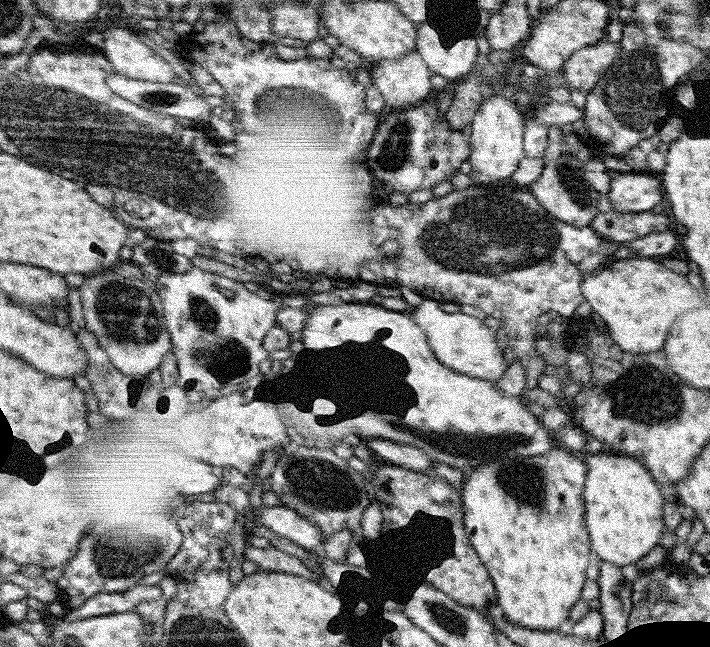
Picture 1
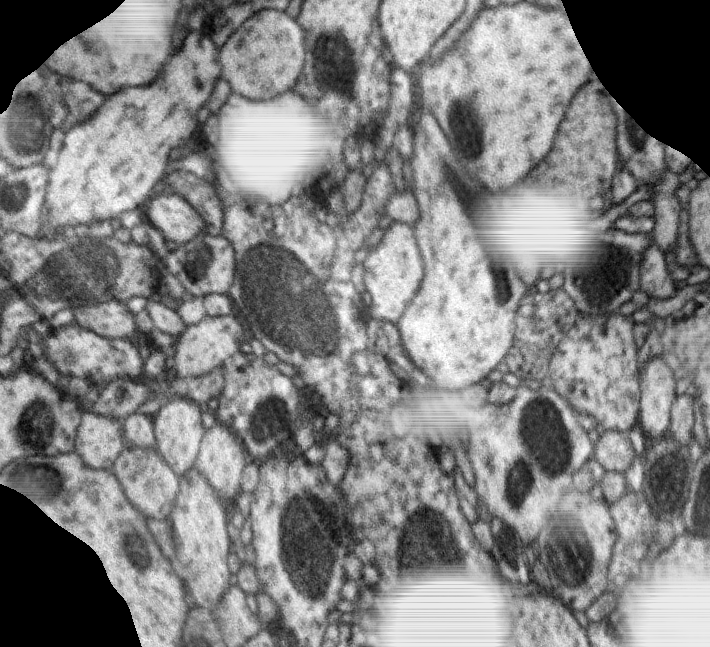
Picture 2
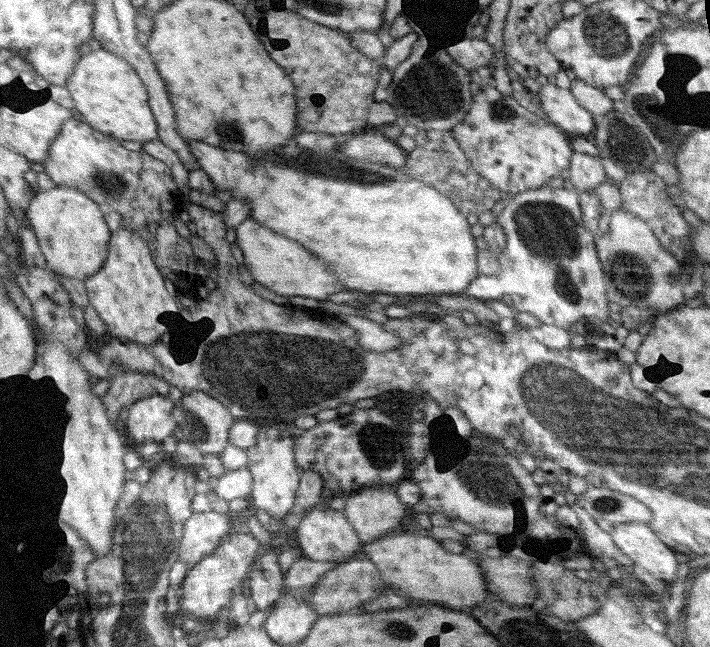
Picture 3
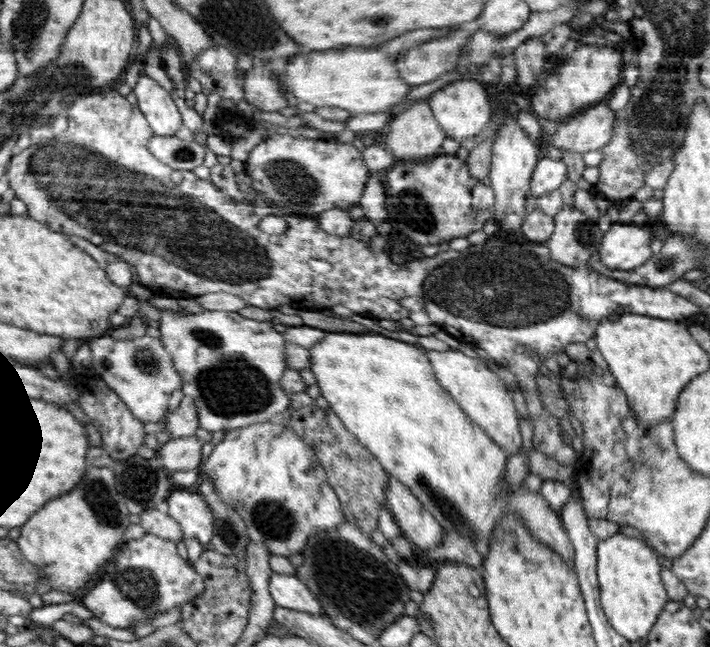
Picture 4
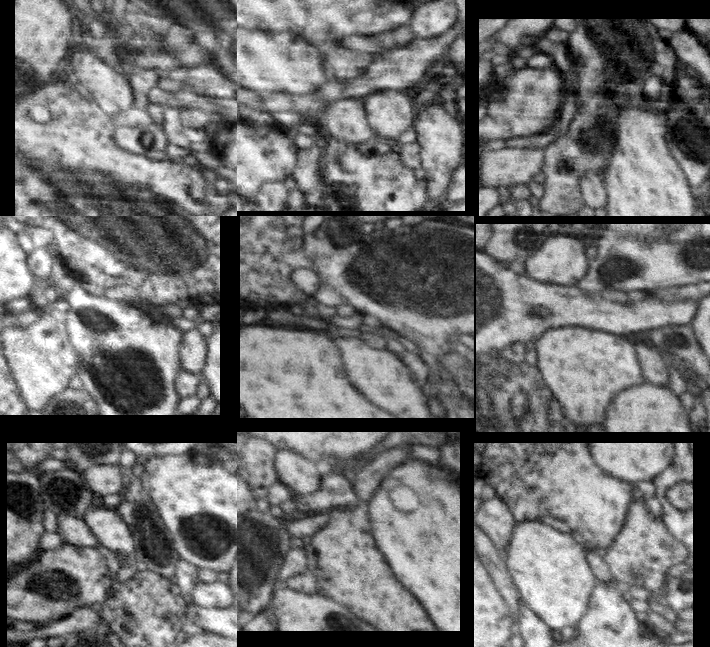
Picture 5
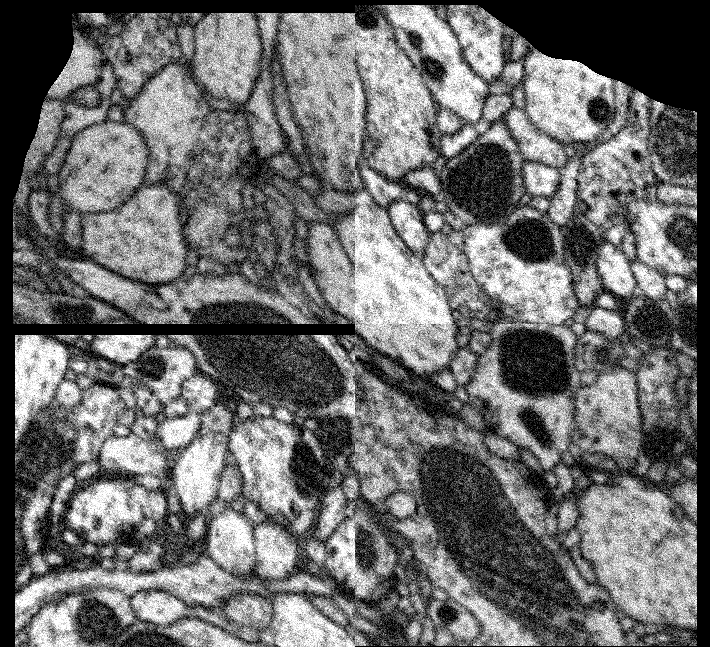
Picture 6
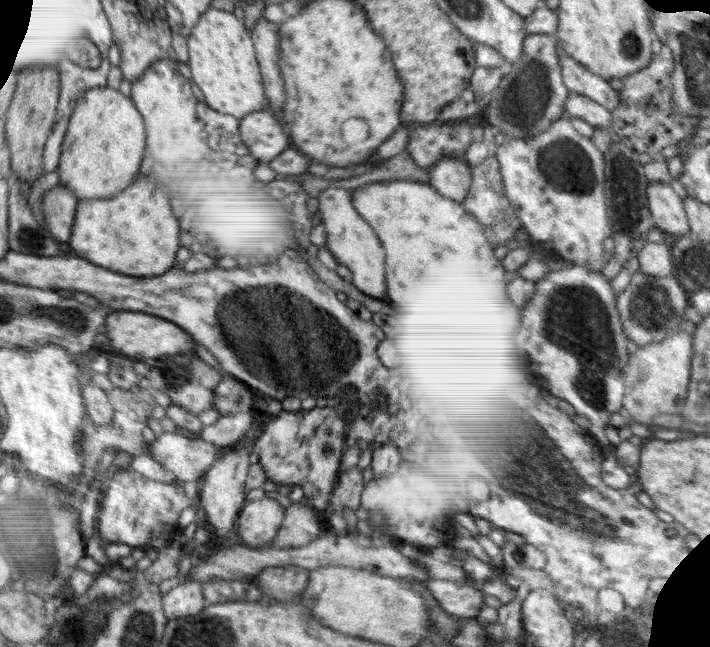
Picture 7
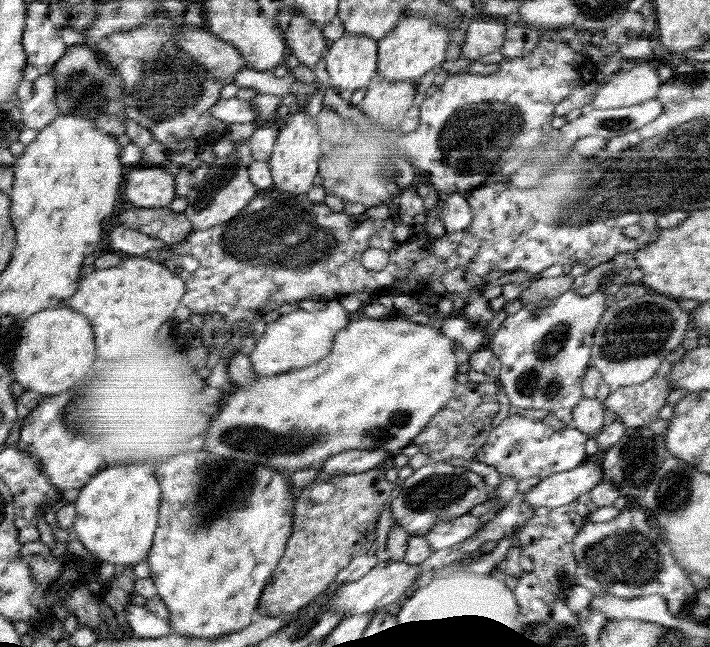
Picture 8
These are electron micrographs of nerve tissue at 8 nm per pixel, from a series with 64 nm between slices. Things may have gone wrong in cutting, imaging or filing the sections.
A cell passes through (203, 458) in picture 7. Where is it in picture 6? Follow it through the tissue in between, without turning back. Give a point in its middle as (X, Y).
(130, 454)

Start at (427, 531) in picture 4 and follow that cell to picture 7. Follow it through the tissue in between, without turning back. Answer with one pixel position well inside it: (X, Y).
(450, 176)

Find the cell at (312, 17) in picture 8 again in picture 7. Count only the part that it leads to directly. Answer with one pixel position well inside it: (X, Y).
(188, 597)

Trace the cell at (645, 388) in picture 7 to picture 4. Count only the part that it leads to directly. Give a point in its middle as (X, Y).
(142, 371)

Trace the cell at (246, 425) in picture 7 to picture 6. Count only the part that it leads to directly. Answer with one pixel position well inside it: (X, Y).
(174, 432)

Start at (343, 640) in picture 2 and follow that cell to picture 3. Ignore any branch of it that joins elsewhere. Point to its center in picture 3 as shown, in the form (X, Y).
(598, 540)

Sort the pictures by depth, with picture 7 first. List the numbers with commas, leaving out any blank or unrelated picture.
7, 5, 6, 4, 3, 2, 1, 8

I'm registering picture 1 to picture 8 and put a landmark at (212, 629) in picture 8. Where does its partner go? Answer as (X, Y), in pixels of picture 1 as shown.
(535, 622)

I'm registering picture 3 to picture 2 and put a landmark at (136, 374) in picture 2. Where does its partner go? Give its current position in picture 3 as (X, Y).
(256, 547)

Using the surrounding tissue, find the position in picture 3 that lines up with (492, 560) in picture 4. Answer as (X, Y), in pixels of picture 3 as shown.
(286, 141)

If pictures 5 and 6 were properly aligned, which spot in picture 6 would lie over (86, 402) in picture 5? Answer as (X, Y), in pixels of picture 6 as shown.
(584, 361)

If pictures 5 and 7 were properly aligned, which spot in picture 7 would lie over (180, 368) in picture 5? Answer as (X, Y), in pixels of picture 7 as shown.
(516, 305)

